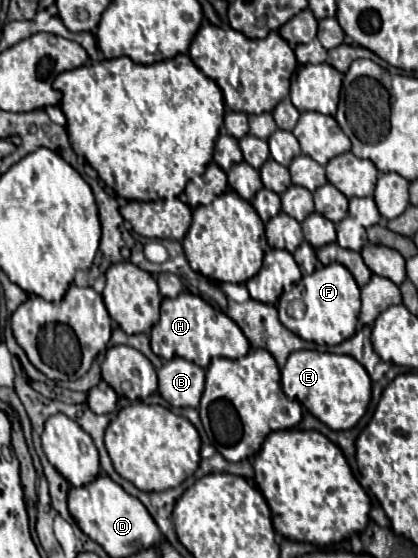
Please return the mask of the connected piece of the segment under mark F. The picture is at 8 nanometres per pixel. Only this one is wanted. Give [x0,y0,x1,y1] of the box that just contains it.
[278,263,360,345]

